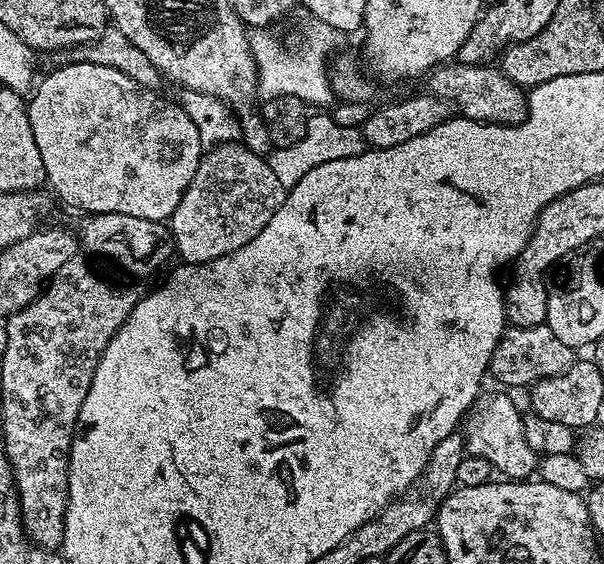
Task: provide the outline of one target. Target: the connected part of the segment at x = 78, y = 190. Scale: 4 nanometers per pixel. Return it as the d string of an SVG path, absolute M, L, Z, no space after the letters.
M79 62L62 64L55 68L41 83L38 82L35 95L30 96L28 102L29 120L31 129L35 136L35 143L39 148L39 155L43 160L46 182L52 186L52 192L61 200L81 211L84 214L101 213L126 213L131 217L143 217L144 220L155 220L166 222L172 218L175 206L182 200L182 195L191 185L191 177L195 177L195 169L199 169L199 161L203 154L203 144L199 137L199 129L195 129L195 121L187 117L185 108L176 102L165 101L159 97L154 90L139 86L133 79L127 77L125 73L120 73L110 66L95 65L94 63Z

